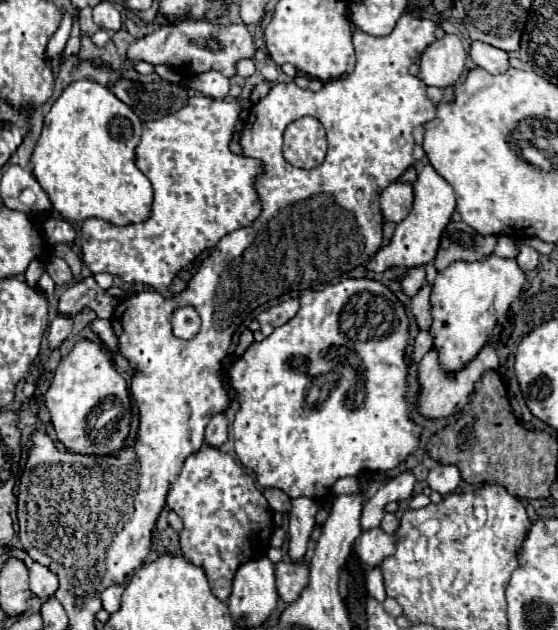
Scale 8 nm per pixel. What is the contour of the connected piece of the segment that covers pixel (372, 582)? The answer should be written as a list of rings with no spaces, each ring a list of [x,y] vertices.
[[[373,568],[369,574],[367,574],[367,592],[369,596],[373,596],[375,600],[383,602],[385,600],[385,586],[383,586],[383,574],[377,568]]]

